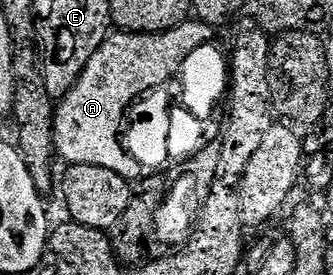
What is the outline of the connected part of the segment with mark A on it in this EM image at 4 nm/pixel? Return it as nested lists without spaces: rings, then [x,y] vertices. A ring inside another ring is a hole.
[[[188,21],[158,35],[124,30],[108,34],[89,65],[85,65],[75,88],[58,100],[53,120],[56,156],[67,165],[97,165],[112,170],[127,182],[137,182],[145,168],[129,154],[121,138],[128,108],[140,96],[169,84],[171,78],[174,80],[189,53],[210,44],[215,33],[216,28],[209,23]]]

